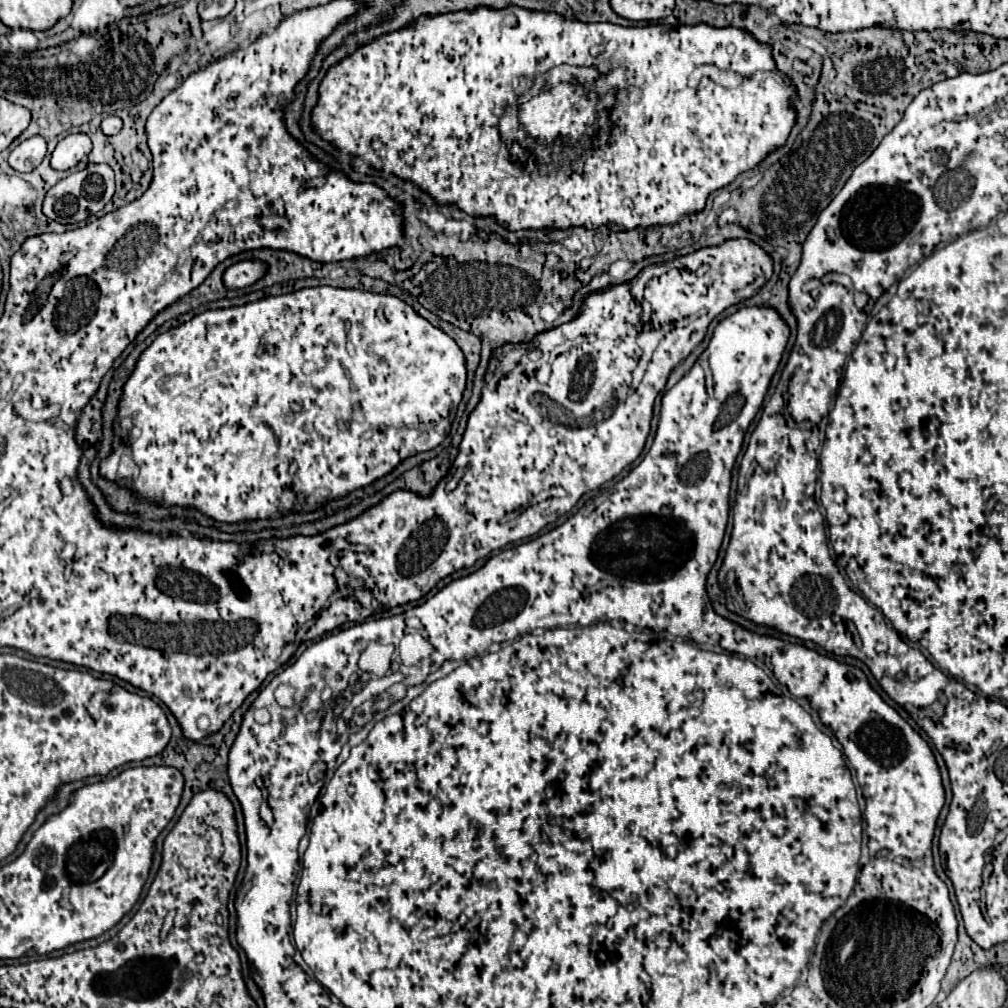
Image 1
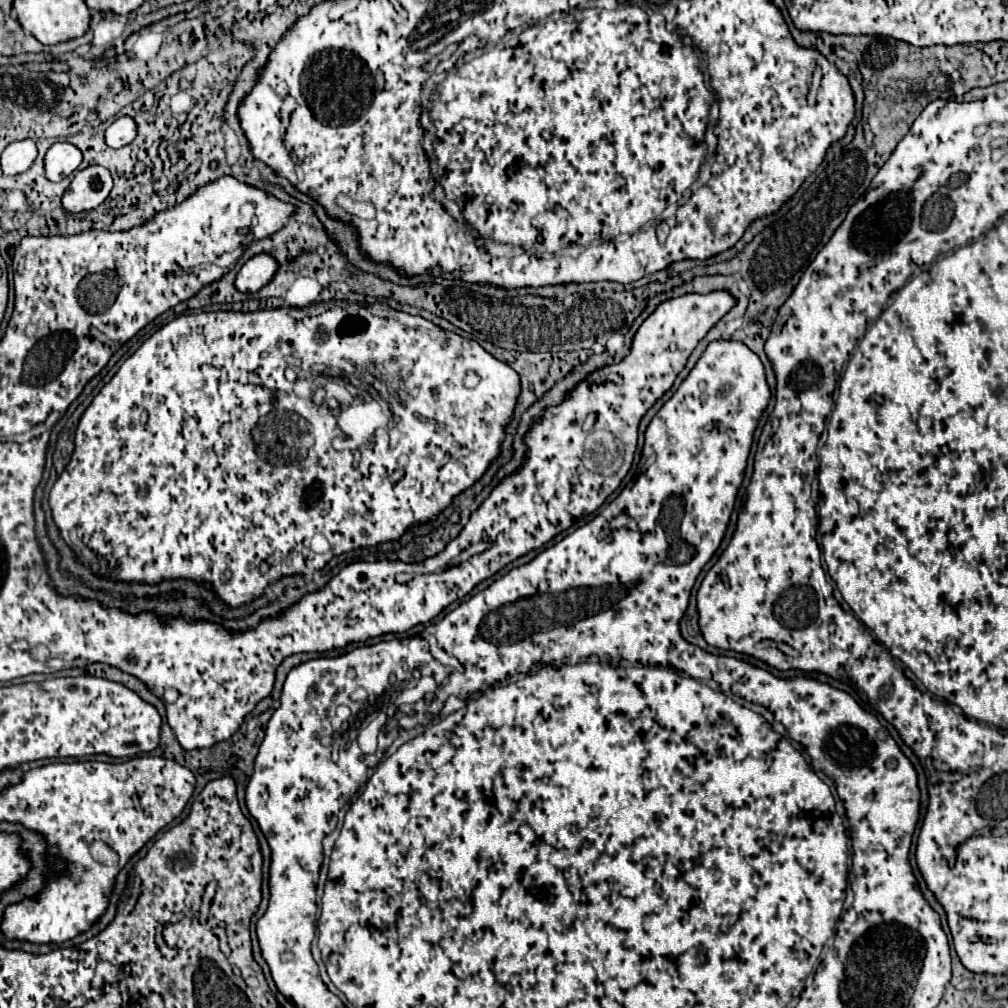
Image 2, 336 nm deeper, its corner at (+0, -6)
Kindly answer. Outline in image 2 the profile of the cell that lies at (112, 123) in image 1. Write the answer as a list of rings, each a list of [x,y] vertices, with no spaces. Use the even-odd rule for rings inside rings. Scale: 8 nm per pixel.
[[[119,117],[115,123],[107,127],[107,133],[105,133],[105,141],[113,149],[129,145],[135,137],[137,137],[137,125],[131,117]]]

